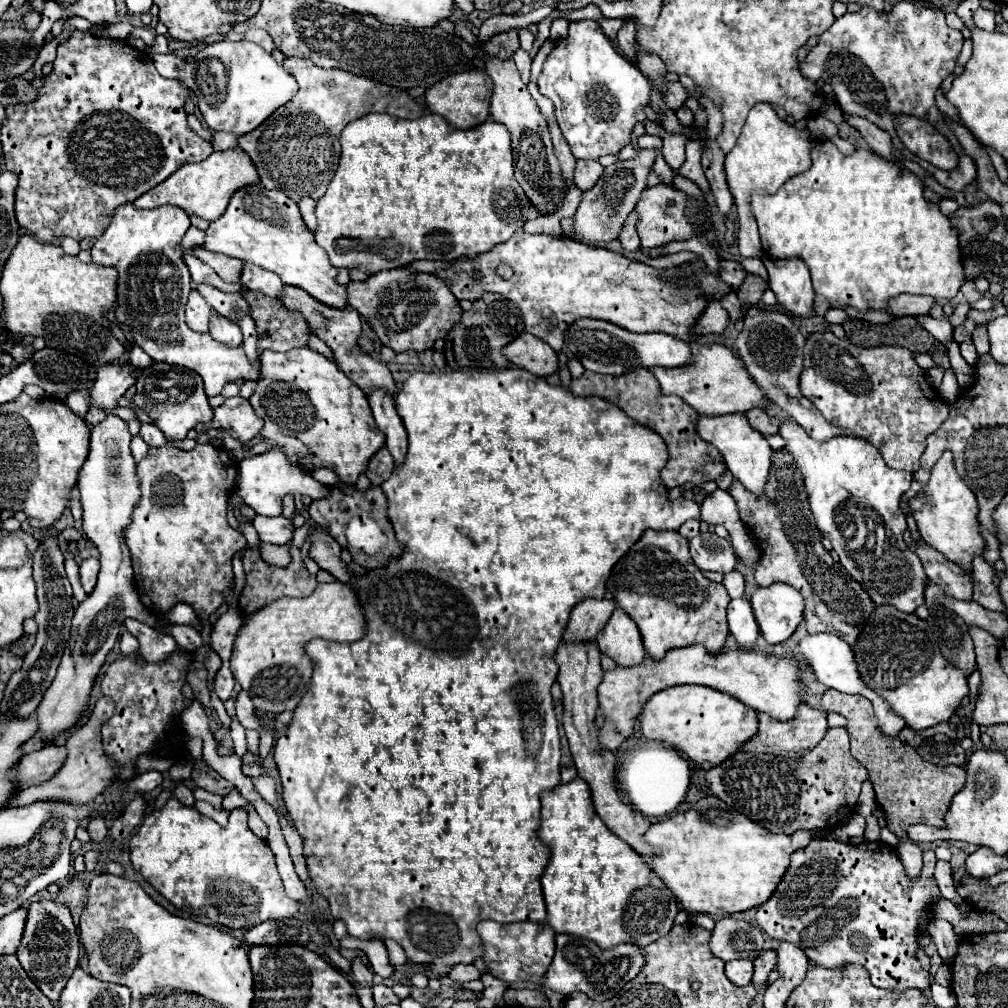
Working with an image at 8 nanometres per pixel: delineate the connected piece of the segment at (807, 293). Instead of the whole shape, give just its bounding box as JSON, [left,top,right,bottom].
[762,255,814,317]

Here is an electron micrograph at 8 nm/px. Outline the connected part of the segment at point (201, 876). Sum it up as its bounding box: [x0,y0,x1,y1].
[130,797,300,929]

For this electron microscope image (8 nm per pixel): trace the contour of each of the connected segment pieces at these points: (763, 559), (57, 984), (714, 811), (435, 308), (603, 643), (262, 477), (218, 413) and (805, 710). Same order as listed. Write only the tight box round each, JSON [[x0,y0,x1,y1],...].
[[728,449,876,645],[16,899,80,1001],[646,797,812,919],[348,269,460,353],[598,607,646,667],[236,449,330,517],[196,395,262,443],[742,705,828,759]]

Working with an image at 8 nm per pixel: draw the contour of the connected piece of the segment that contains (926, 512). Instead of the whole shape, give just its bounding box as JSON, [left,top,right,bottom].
[914,451,986,573]

